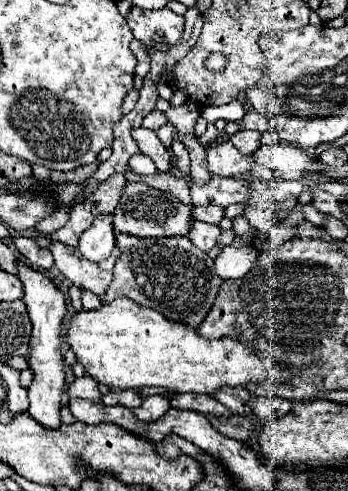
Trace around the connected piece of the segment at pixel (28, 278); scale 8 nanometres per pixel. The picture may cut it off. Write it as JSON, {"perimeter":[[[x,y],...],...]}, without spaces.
{"perimeter":[[[20,264],[20,280],[24,284],[24,302],[32,320],[32,338],[30,338],[30,352],[28,352],[28,366],[34,372],[32,386],[28,388],[30,408],[28,414],[42,424],[44,428],[58,428],[60,422],[60,400],[64,392],[64,362],[60,354],[60,328],[62,318],[66,314],[66,302],[62,292],[38,270],[32,270],[26,264]]]}

